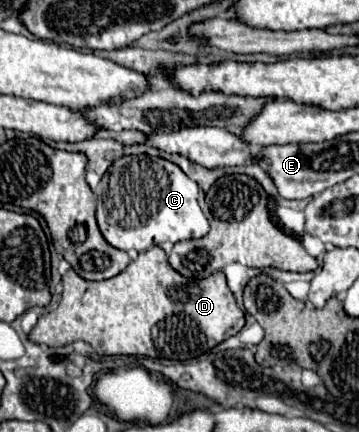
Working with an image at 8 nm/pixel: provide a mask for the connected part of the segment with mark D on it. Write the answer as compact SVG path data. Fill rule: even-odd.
M160 247L140 253L122 273L104 281L86 281L68 269L62 277L62 285L60 305L38 319L36 327L28 333L30 341L62 347L82 339L90 343L98 355L146 355L154 359L188 361L210 351L244 327L244 313L236 305L222 271L216 271L206 279L188 279L170 267L168 257Z

